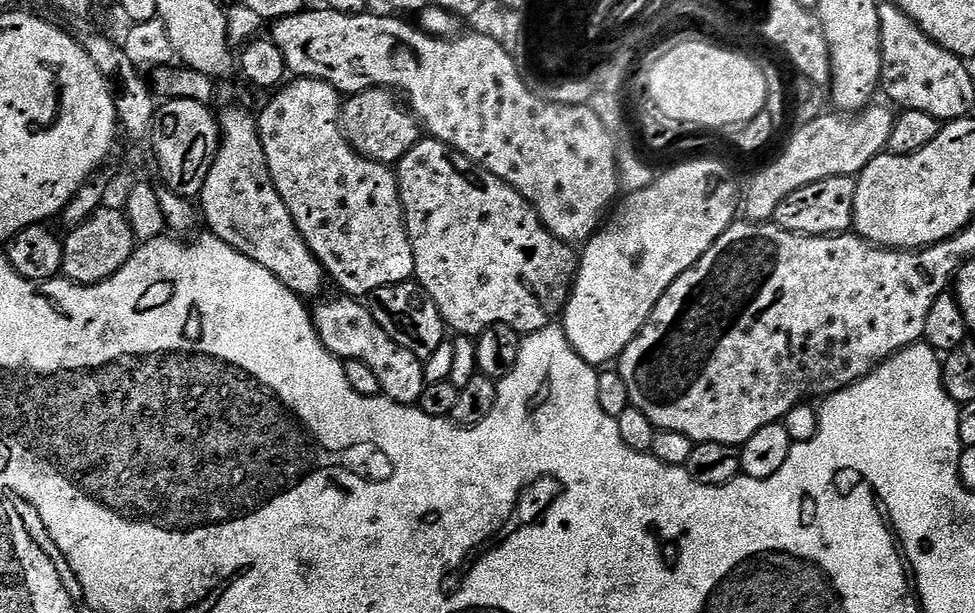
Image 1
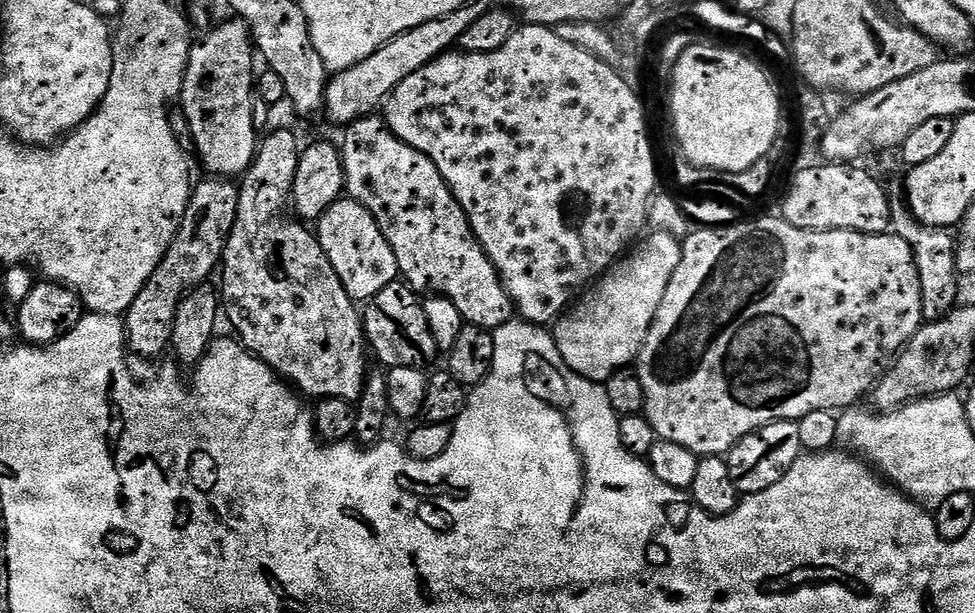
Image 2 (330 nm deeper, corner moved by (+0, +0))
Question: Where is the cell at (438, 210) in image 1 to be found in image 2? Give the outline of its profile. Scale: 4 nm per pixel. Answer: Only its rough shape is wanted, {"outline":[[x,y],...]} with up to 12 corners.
{"outline":[[383,115],[338,147],[400,276],[467,323],[513,319],[438,166]]}

